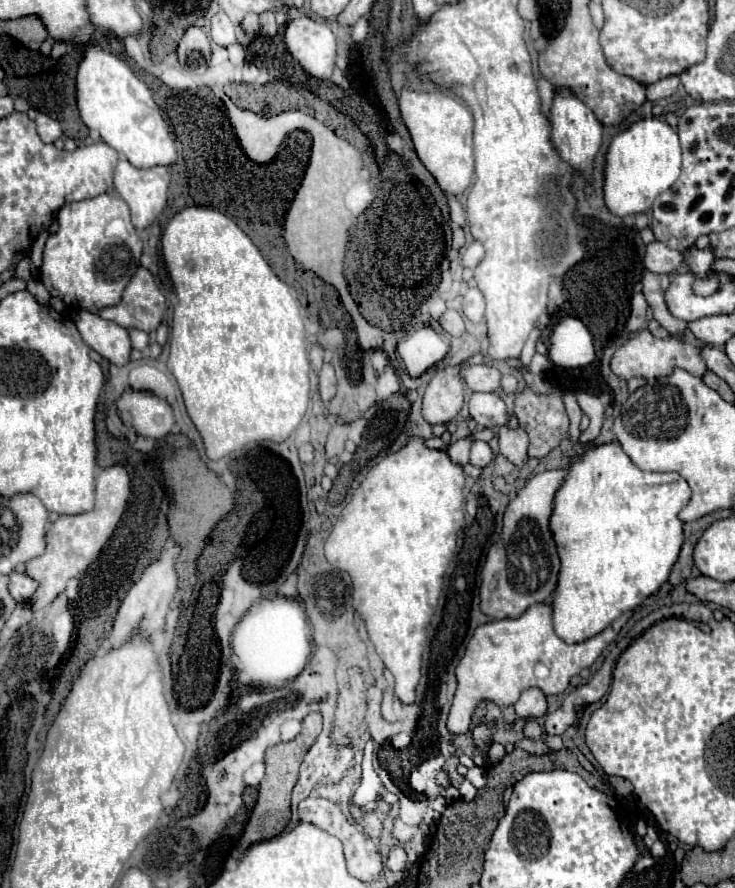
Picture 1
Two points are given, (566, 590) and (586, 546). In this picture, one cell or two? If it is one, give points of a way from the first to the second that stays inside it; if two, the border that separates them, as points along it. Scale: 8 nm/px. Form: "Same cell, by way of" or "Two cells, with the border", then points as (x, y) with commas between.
Same cell, by way of (563, 591)

